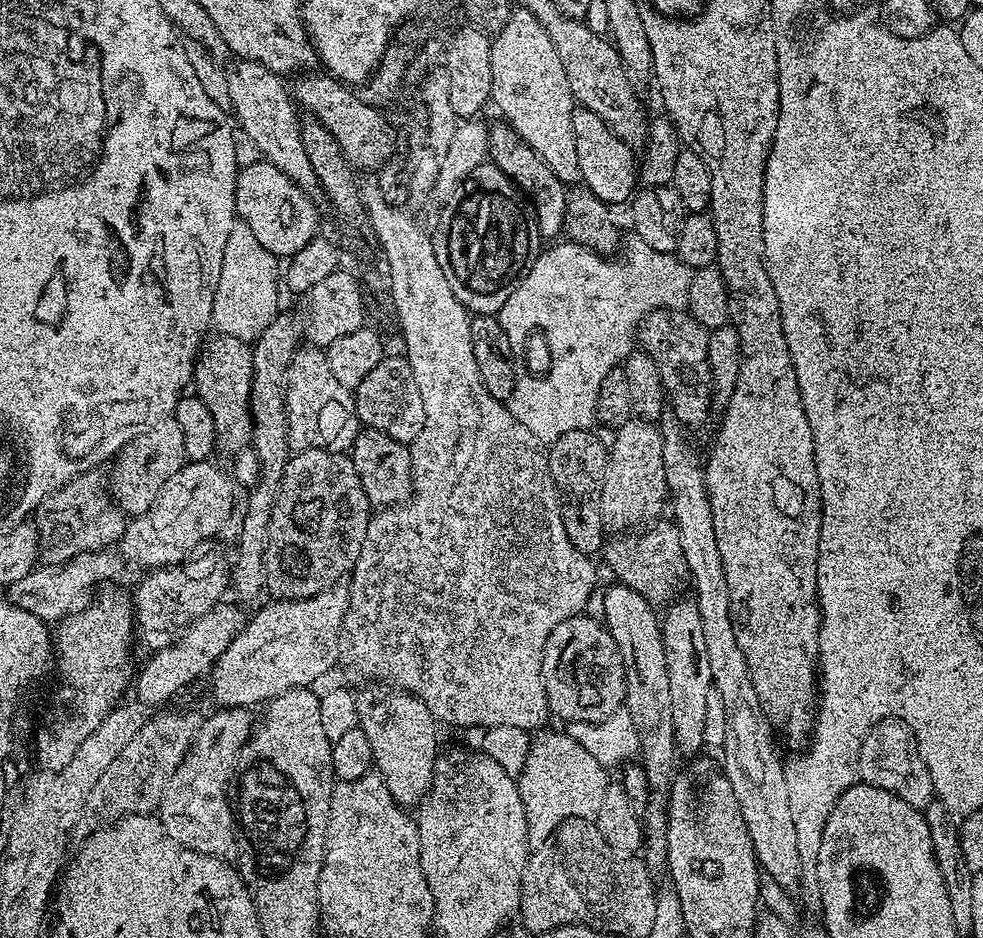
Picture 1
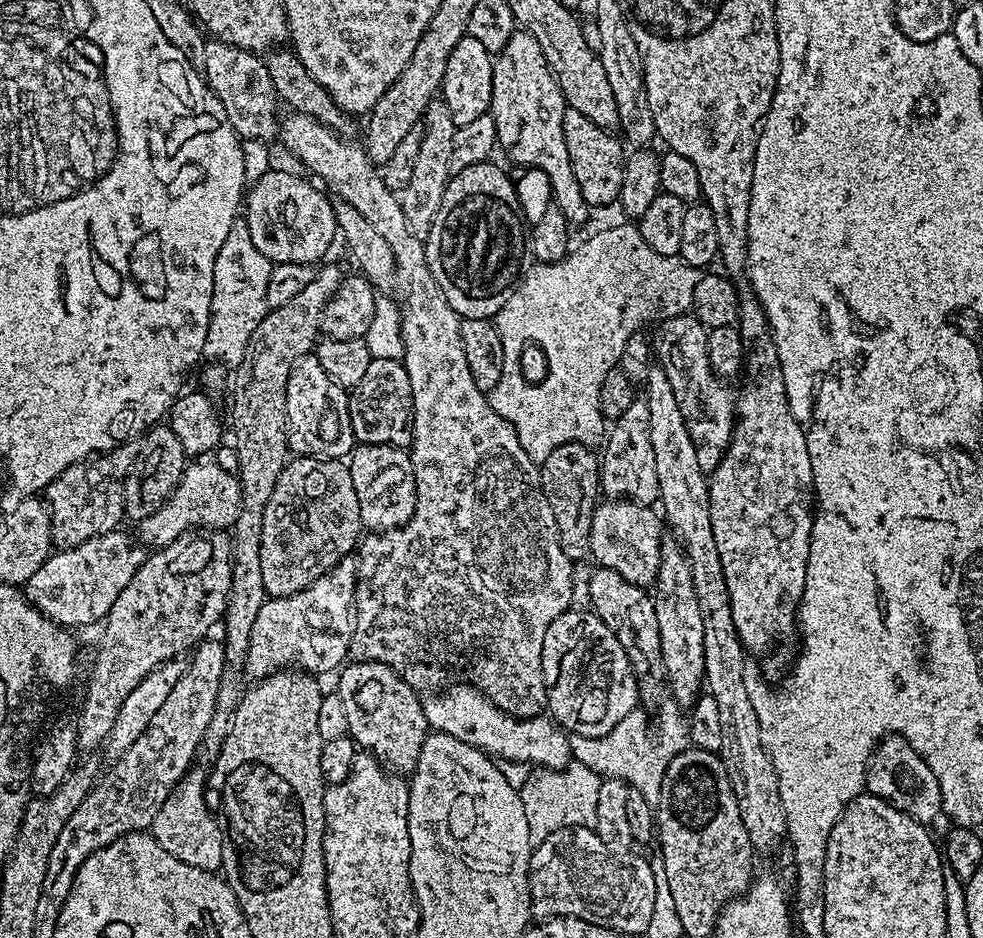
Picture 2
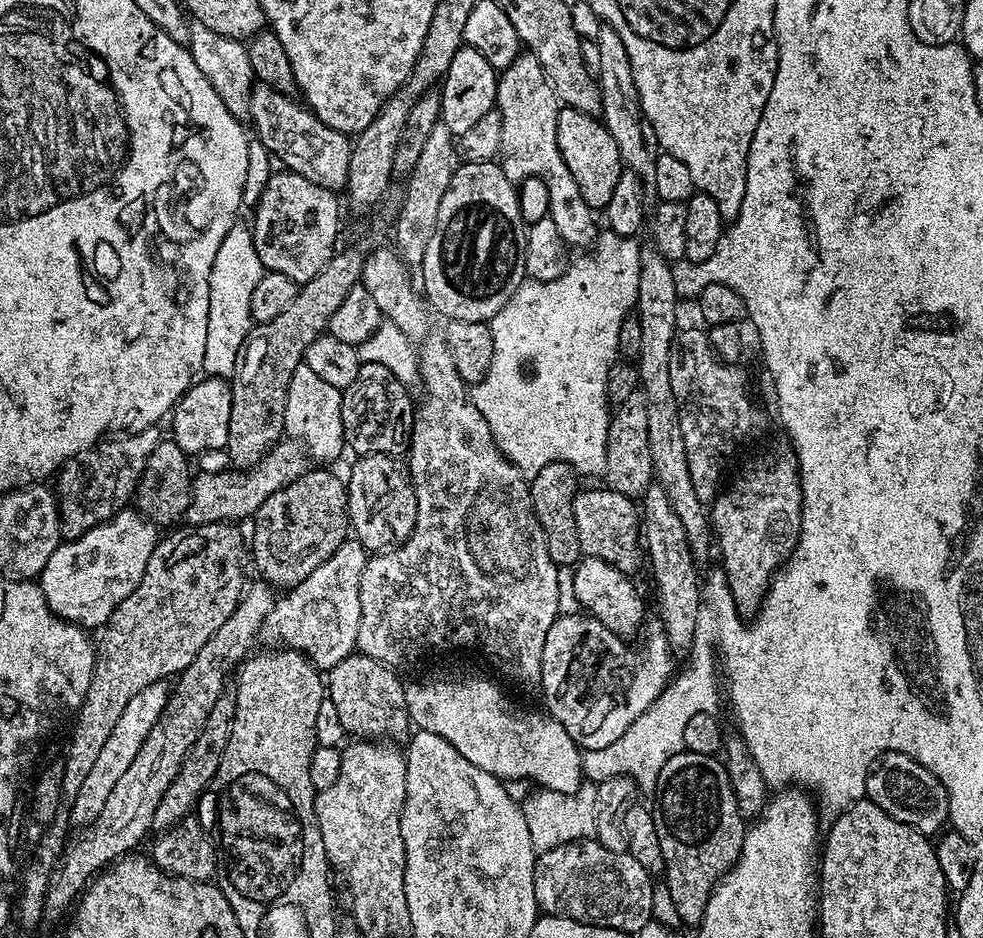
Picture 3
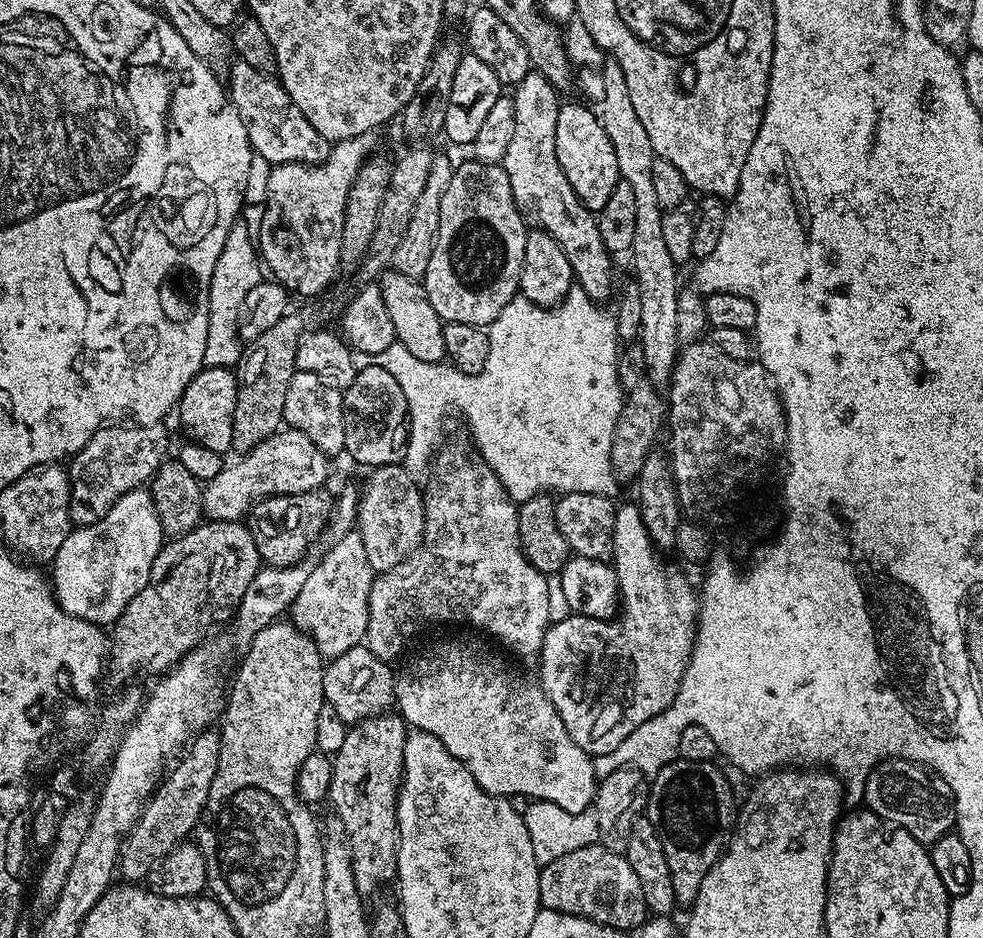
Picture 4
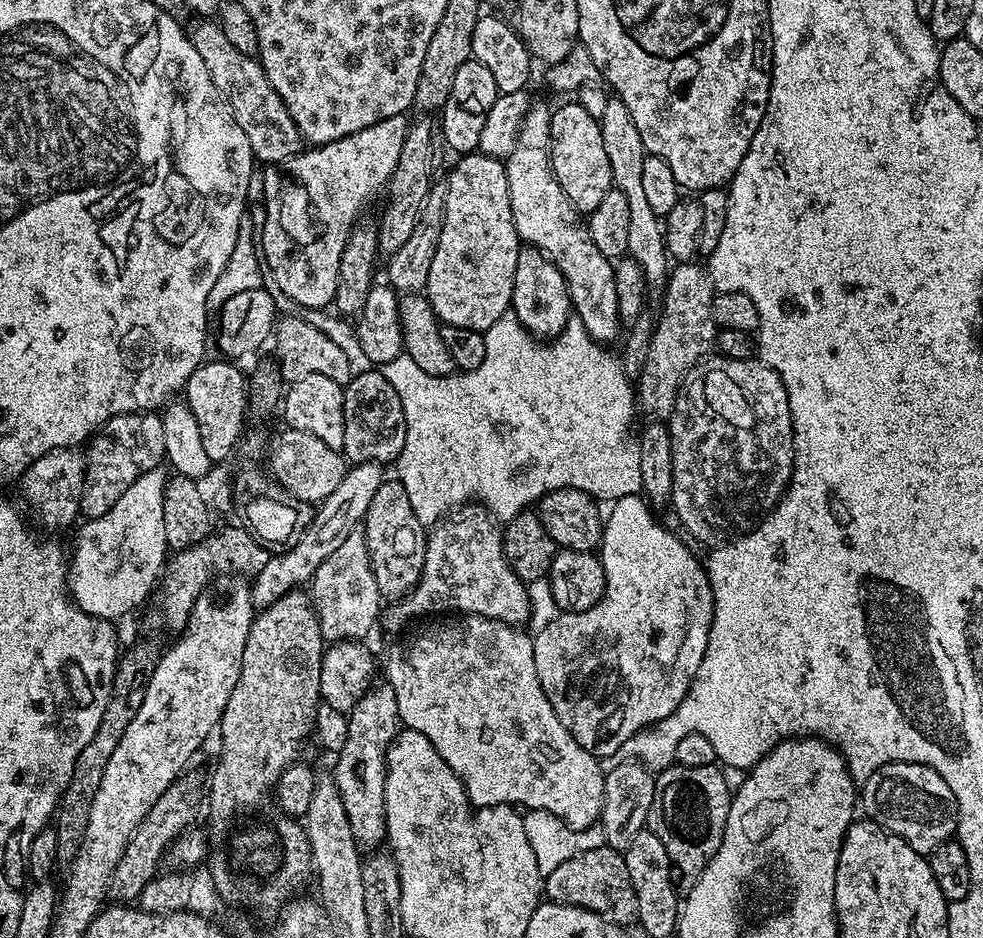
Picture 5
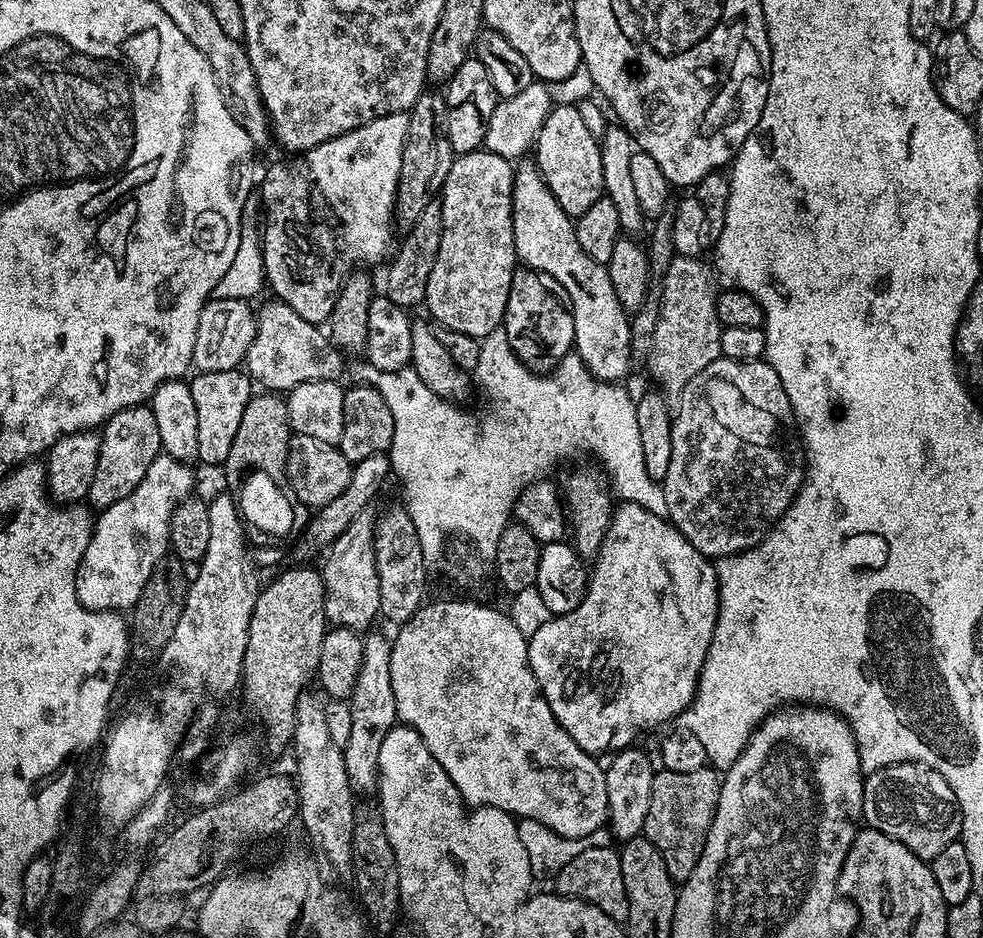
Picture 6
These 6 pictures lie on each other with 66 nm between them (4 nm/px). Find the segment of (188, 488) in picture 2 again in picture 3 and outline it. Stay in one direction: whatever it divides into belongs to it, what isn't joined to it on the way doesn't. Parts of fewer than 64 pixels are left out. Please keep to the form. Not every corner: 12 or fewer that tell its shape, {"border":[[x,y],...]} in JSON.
{"border":[[291,438],[247,471],[200,472],[189,525],[240,522],[302,478],[310,460]]}

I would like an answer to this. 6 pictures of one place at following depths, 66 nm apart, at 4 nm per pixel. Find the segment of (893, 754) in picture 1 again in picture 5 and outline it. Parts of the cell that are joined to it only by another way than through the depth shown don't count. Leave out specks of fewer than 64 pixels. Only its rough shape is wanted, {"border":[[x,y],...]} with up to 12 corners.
{"border":[[887,764],[862,786],[867,819],[931,854],[960,821],[925,764]]}

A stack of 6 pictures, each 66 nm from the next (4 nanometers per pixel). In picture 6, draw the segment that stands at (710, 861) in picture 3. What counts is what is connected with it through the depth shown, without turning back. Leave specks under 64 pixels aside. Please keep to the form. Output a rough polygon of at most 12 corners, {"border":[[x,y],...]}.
{"border":[[657,771],[643,836],[674,882],[694,874],[721,777]]}

